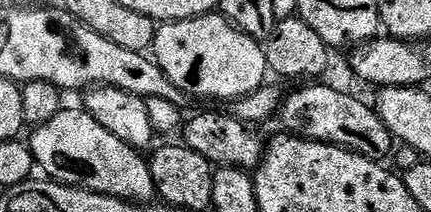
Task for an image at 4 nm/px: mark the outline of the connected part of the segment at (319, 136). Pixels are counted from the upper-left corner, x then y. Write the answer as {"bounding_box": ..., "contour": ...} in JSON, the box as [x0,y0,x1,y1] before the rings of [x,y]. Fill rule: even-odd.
{"bounding_box":[276,83,396,162],"contour":[[[306,83],[295,93],[290,93],[281,98],[276,122],[283,134],[299,137],[305,141],[315,141],[324,145],[335,145],[346,149],[350,153],[360,155],[369,161],[381,162],[382,157],[390,153],[390,148],[396,145],[390,132],[382,126],[377,112],[374,112],[362,101],[333,89],[330,85],[322,83]]]}

